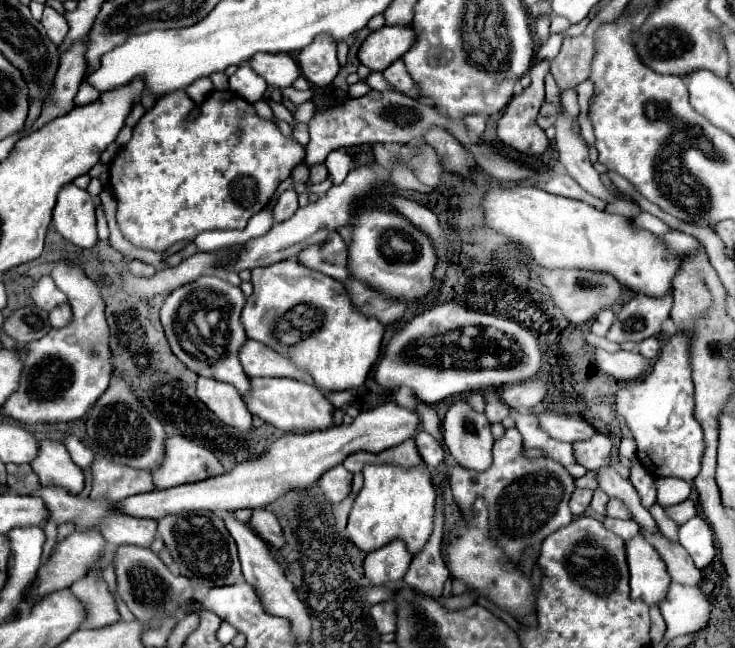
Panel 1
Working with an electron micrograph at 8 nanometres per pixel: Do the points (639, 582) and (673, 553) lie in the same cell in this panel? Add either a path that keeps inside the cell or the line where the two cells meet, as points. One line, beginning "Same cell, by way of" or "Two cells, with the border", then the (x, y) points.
Two cells, with the border (643, 533), (664, 561), (671, 581)

